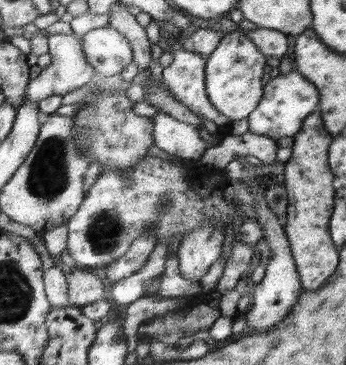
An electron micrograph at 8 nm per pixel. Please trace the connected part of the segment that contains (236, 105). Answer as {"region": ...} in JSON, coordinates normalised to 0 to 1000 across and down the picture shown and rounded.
{"region":[[[691,79],[650,93],[616,145],[604,151],[595,181],[598,263],[610,285],[665,329],[702,329],[720,321],[757,274],[754,203],[766,181],[766,153],[757,140],[743,137],[743,129]]]}

